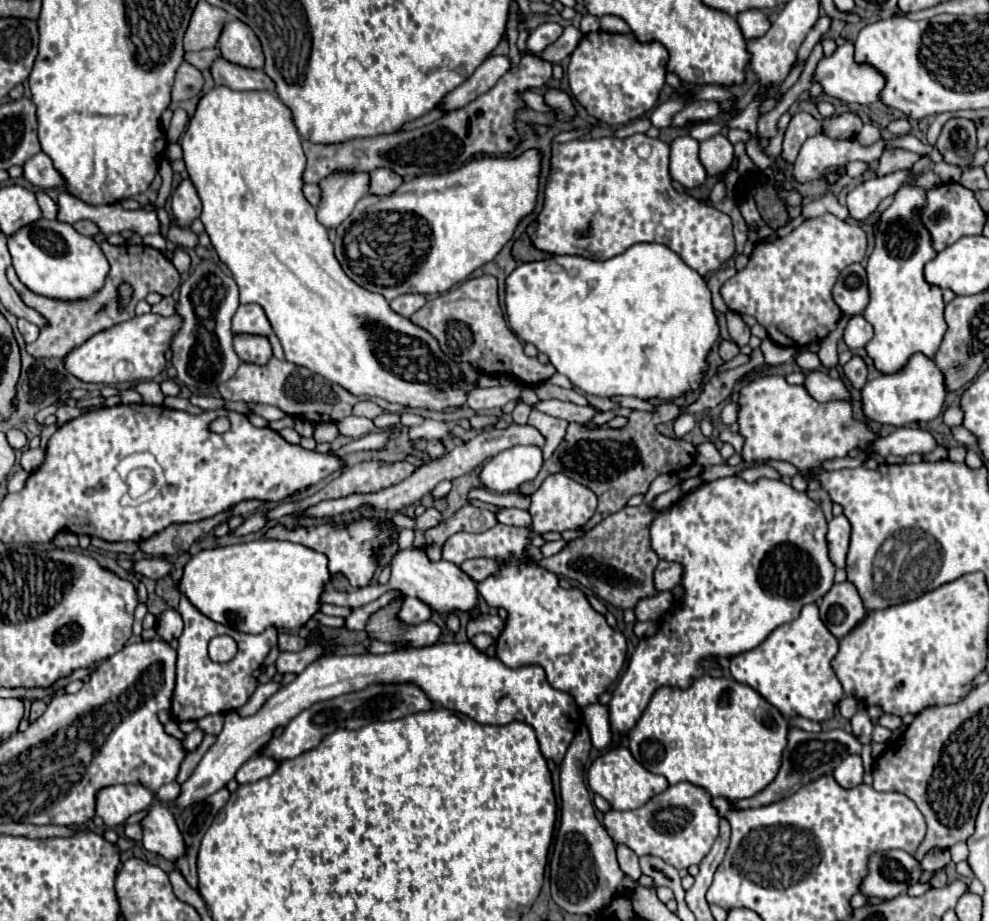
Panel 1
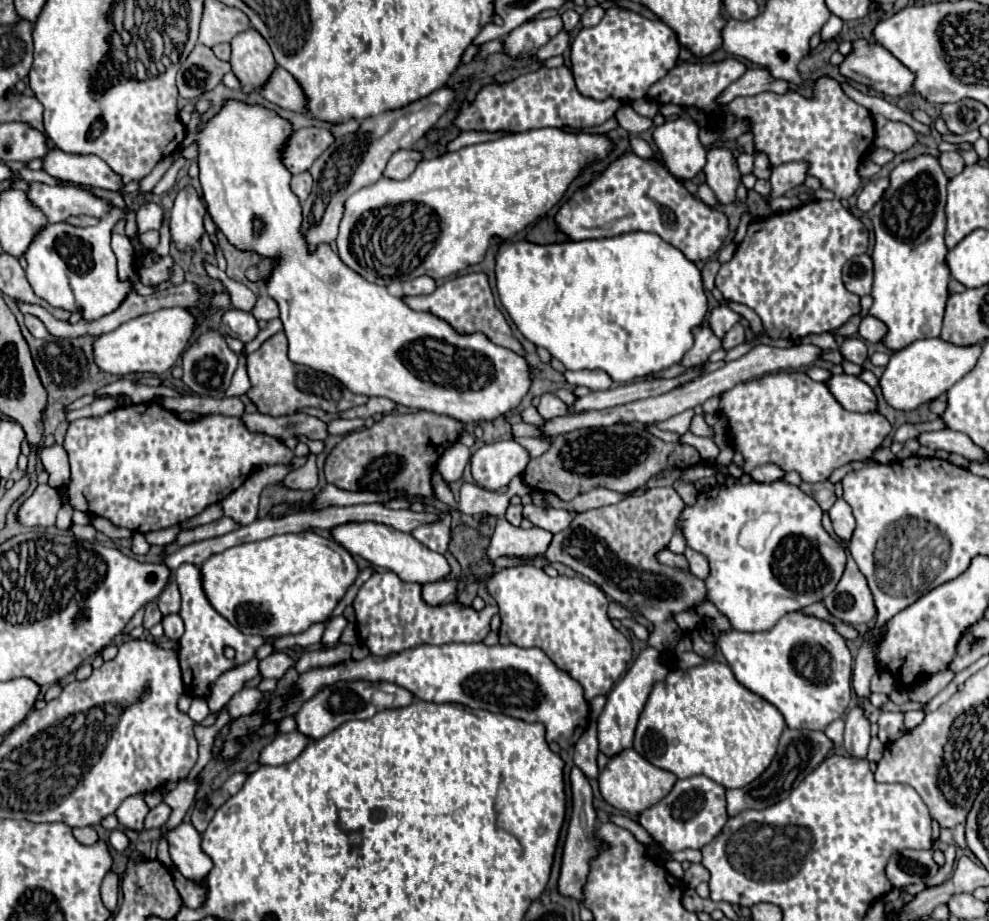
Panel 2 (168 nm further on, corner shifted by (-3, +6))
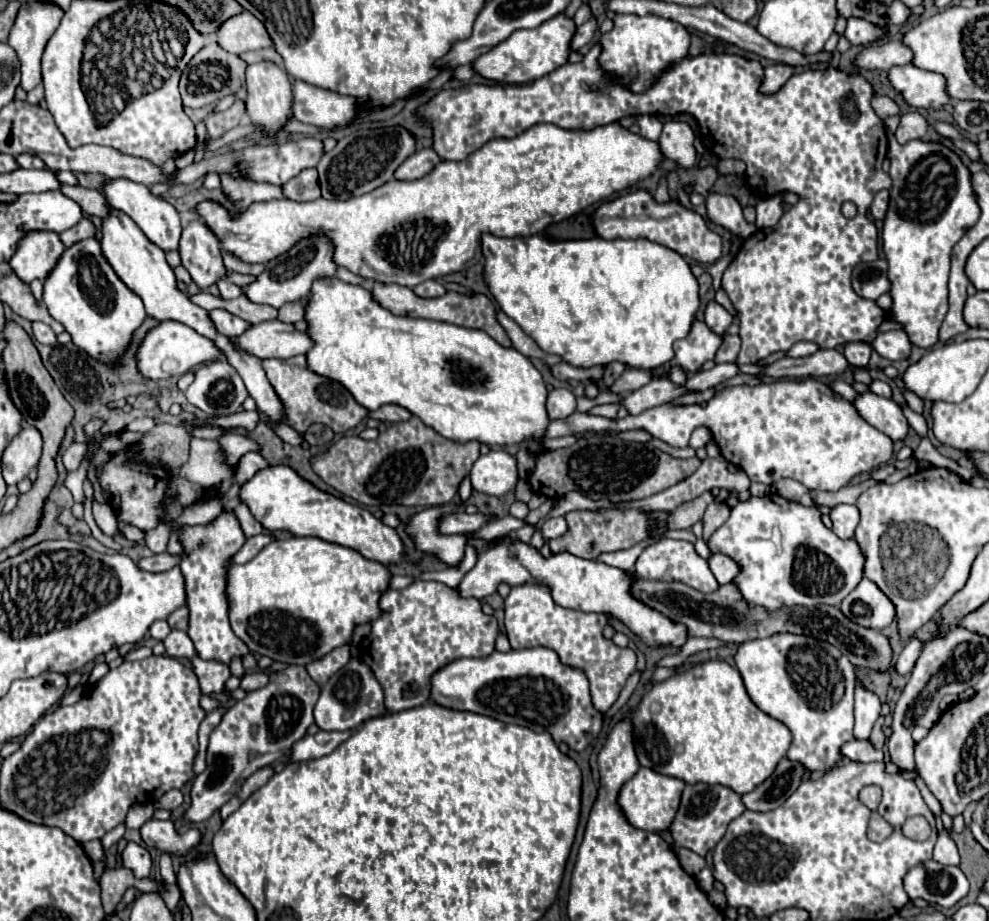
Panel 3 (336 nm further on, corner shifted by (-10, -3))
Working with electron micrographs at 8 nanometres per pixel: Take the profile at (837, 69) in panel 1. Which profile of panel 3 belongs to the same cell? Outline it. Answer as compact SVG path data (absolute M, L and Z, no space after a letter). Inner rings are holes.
M915 64L893 66L889 70L889 80L893 88L903 94L907 104L915 108L943 108L951 102L943 74L919 70Z

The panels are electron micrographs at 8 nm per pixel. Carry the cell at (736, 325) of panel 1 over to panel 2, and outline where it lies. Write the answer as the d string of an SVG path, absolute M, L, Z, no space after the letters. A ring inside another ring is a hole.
M736 323L736 325L726 333L726 337L724 337L724 341L722 341L722 347L724 347L724 349L732 349L732 347L744 343L744 341L746 341L746 329L742 327L742 323Z

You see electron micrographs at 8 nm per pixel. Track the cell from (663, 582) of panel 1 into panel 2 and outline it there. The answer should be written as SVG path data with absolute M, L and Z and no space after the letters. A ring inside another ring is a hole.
M686 549L684 555L686 555L686 561L688 561L688 571L690 571L692 575L704 579L704 577L710 573L710 569L708 569L708 561L704 559L704 555L700 555L700 553L692 551L692 549Z

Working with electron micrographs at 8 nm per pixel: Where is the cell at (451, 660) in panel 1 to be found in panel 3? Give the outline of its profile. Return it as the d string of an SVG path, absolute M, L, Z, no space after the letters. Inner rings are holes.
M529 648L529 650L511 650L511 652L493 652L487 658L459 658L445 668L437 670L433 676L431 700L453 708L467 710L475 714L485 714L501 722L511 722L519 726L527 726L535 732L551 732L553 740L567 742L571 750L585 750L603 728L603 714L595 710L589 694L589 680L583 670L573 666L563 666L555 650L551 648Z

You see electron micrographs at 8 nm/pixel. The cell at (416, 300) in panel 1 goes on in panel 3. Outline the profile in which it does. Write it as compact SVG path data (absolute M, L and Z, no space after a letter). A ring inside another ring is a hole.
M425 280L425 282L421 282L419 286L415 286L413 292L415 292L417 296L421 296L421 298L437 298L437 296L443 296L447 290L445 290L443 284L439 284L439 282L435 282L435 280Z

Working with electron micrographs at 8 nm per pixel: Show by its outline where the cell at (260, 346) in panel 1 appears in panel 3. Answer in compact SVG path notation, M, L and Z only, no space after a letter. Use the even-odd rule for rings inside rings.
M211 310L209 318L215 324L215 330L219 330L219 334L223 336L239 336L245 332L245 328L249 328L247 322L243 322L241 318L235 318L227 310Z

